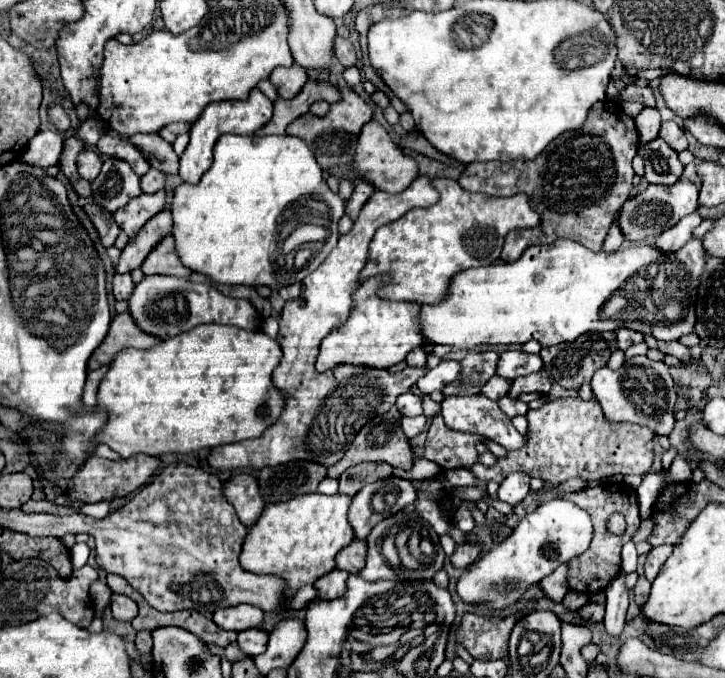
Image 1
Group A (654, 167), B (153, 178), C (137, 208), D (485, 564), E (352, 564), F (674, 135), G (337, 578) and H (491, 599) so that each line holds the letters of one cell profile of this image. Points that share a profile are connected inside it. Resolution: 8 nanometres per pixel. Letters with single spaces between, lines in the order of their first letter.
A
B
C
D H
E
F
G

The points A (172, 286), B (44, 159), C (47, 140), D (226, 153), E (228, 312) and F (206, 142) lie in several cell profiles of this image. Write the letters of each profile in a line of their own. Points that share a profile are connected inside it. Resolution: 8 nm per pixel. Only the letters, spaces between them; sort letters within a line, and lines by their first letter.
A E
B C
D
F

